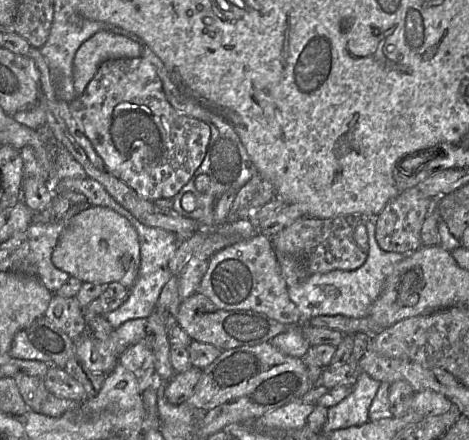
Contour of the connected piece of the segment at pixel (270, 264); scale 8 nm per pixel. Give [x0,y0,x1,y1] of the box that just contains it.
[197,234,301,325]

